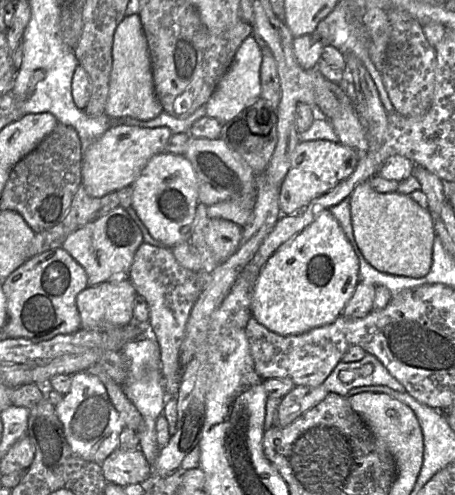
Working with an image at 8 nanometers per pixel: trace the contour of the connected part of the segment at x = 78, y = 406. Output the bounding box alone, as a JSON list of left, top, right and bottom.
[55,371,124,465]

